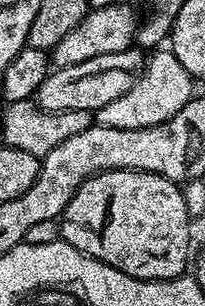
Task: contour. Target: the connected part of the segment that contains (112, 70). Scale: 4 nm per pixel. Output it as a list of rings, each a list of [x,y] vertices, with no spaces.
[[[134,47],[127,51],[119,51],[115,55],[95,55],[95,59],[83,59],[83,63],[74,63],[71,67],[54,68],[43,79],[35,94],[35,101],[41,109],[49,112],[87,111],[93,113],[107,107],[119,95],[127,95],[131,91],[135,78],[145,68],[146,54]]]

